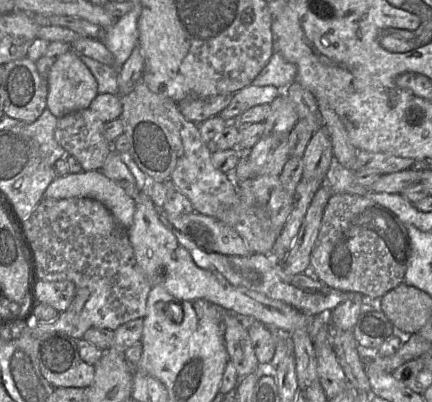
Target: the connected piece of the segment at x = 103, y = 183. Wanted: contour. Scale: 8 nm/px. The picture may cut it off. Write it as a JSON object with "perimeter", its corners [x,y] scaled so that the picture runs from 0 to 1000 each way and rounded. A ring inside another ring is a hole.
{"perimeter":[[[197,425],[125,445],[102,493],[206,493],[236,505],[292,572],[308,557],[315,500],[234,425]]]}

